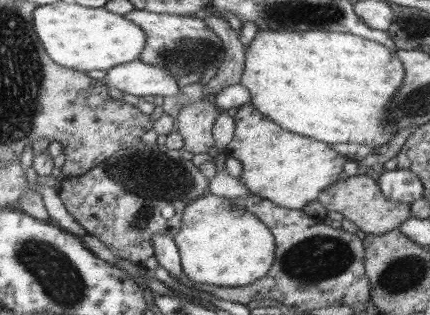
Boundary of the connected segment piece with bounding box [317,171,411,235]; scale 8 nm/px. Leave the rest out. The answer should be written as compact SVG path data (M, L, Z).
M366 171L349 176L345 180L342 179L342 182L335 182L324 190L317 199L328 212L340 212L343 218L354 222L362 232L367 234L389 233L391 230L398 229L411 217L411 204L394 202L388 199L381 190L380 184Z

